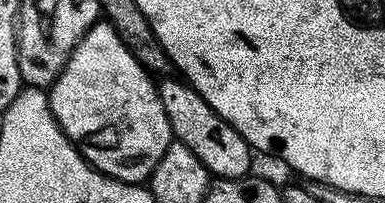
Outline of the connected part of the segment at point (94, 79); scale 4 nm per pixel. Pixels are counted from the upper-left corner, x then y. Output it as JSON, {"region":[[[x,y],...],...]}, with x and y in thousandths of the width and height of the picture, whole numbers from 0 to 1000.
{"region":[[[278,94],[252,99],[231,133],[226,172],[197,217],[166,345],[122,443],[122,468],[125,517],[156,640],[205,729],[239,828],[301,892],[322,892],[332,911],[382,897],[400,823],[410,823],[410,783],[431,764],[431,724],[449,704],[442,586],[431,567],[431,527],[421,527],[416,443],[397,365],[348,291]]]}

